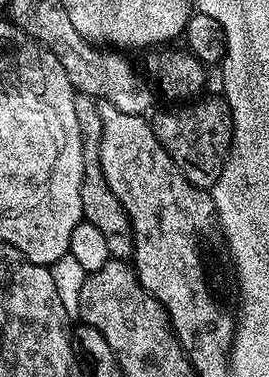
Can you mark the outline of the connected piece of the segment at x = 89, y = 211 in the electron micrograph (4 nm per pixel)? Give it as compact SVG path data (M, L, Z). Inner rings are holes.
M75 92L74 106L76 107L76 123L80 127L82 140L82 158L84 159L84 175L80 187L82 200L82 216L97 227L108 243L111 258L126 259L134 252L134 235L130 231L130 219L126 216L125 209L116 199L116 195L108 187L104 179L104 171L100 163L100 139L102 138L102 120L100 119L100 104L87 93Z

